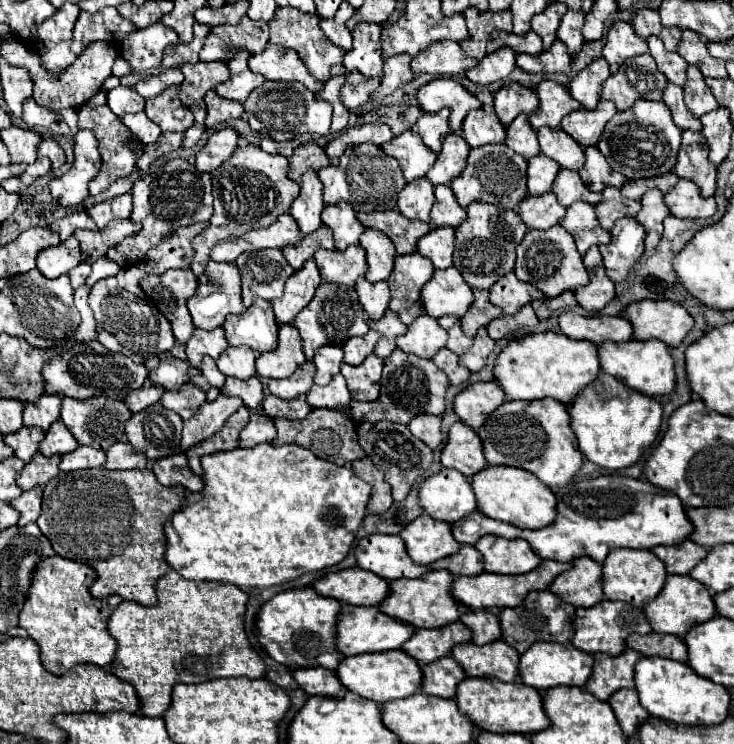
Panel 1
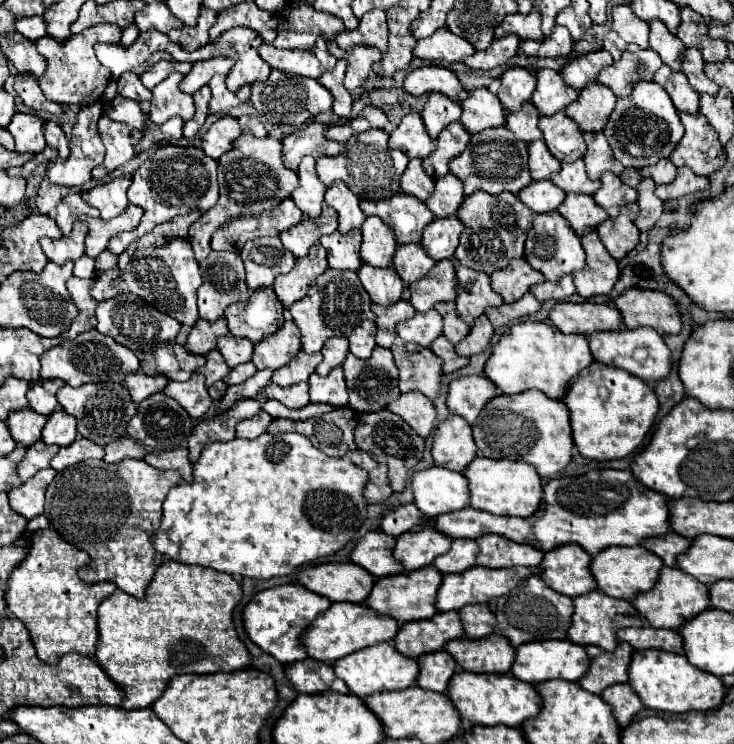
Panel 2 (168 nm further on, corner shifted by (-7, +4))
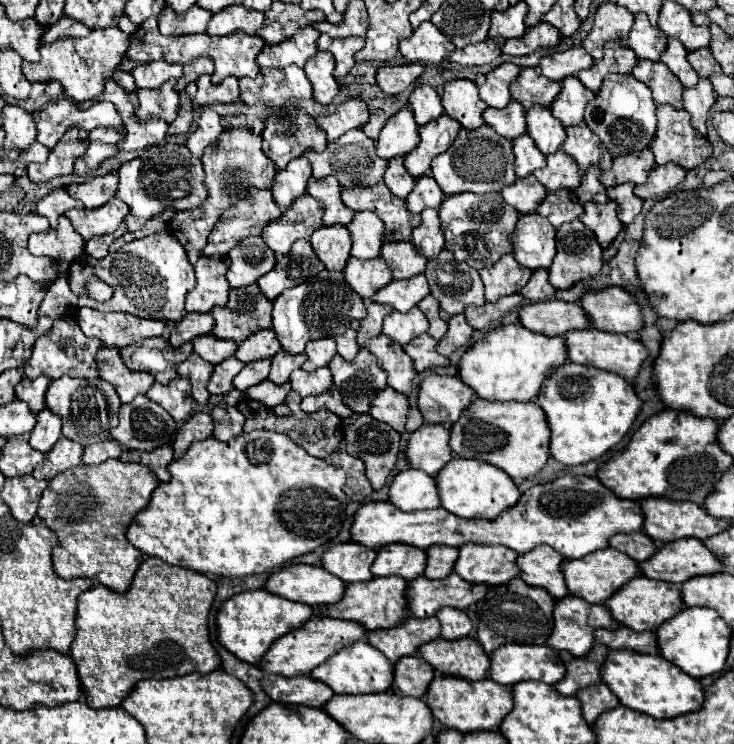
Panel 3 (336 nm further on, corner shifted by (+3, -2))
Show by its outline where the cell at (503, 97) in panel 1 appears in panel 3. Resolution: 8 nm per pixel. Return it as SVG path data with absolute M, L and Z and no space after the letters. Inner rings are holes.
M502 63L494 71L486 75L486 81L480 85L480 99L486 101L488 107L504 107L512 101L510 85L520 75L520 67L514 63Z

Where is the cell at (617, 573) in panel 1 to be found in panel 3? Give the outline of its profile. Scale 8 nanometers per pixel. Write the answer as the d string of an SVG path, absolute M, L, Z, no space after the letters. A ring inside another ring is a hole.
M608 547L604 551L596 551L590 553L582 559L568 559L562 563L562 573L566 577L566 585L570 589L572 595L582 597L588 603L604 603L606 599L610 599L622 585L626 585L630 579L642 575L640 567L636 561L632 561L630 557L624 557L624 553Z

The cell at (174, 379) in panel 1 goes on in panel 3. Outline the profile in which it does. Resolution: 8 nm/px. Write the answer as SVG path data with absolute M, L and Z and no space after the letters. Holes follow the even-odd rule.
M162 337L144 339L142 343L130 345L128 349L120 351L122 361L128 369L152 373L158 383L168 383L174 377L178 377L176 369L180 361L188 359L190 353L192 353L192 343L184 343L182 347L174 349Z

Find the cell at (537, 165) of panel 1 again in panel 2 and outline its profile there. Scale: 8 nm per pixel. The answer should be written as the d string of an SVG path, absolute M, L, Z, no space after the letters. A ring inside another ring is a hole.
M534 139L528 143L528 167L530 167L530 175L534 181L542 181L542 179L550 179L550 175L554 171L558 171L560 161L556 157L550 155L544 139Z

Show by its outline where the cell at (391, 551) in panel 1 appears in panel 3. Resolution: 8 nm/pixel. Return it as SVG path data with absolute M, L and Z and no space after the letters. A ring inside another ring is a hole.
M348 541L330 547L322 555L322 567L346 583L370 581L374 577L374 573L370 571L374 559L376 559L374 549L364 549L364 545Z

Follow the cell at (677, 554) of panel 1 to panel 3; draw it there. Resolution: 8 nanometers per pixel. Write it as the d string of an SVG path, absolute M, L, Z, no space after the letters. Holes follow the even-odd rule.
M638 531L638 533L628 533L628 535L614 535L610 539L610 547L626 553L638 563L644 563L658 551L660 543L652 541L644 531Z

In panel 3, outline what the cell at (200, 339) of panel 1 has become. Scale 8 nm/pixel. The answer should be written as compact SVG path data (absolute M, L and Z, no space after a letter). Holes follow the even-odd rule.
M188 313L180 323L176 323L172 335L170 335L170 345L180 347L184 343L194 341L200 335L210 335L212 333L212 315L210 313Z

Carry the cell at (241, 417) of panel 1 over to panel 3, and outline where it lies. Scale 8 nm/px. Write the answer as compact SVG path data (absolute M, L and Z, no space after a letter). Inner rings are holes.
M196 413L192 415L176 433L176 441L174 441L174 457L180 459L188 447L194 443L194 441L200 441L200 439L208 439L212 437L212 419L208 413Z

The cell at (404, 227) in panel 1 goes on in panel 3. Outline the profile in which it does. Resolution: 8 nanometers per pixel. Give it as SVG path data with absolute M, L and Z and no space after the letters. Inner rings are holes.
M380 183L376 187L354 187L342 191L342 201L352 211L374 211L386 231L386 241L410 241L410 233L416 225L420 225L420 215L414 215L406 209L406 203L392 195L392 191Z

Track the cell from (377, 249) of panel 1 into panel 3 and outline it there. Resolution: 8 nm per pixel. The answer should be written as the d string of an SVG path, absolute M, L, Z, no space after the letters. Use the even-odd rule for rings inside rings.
M360 211L346 225L352 233L352 257L372 259L380 255L384 243L384 223L372 211Z

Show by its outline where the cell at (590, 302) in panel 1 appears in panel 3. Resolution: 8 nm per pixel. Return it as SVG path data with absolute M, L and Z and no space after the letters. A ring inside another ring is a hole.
M578 219L572 221L572 223L568 223L568 225L562 225L556 231L556 247L558 247L556 259L550 265L550 269L548 269L550 283L556 289L566 291L566 289L572 289L578 281L584 281L584 279L600 275L602 265L604 265L604 261L602 261L602 249L598 245L594 233L590 229L586 229Z

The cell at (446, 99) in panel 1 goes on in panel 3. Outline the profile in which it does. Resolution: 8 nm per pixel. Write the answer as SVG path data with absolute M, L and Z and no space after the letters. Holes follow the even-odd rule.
M408 63L408 65L392 65L378 71L376 81L378 87L388 95L398 95L412 87L420 75L424 73L424 67L420 63Z

